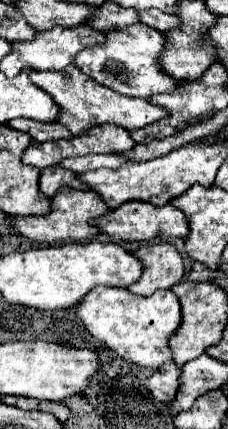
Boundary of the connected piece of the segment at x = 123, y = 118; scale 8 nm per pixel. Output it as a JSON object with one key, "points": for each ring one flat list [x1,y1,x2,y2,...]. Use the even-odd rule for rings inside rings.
{"points":[[66,66,64,70,58,70,58,72,32,70,30,78,32,78,32,82,36,82,36,86,46,90,56,100,56,104,60,104,58,122,68,126,72,130,72,134,76,134,76,136,88,134,90,128,102,126,102,124,116,124,126,130,138,130,138,128,144,128,146,124,154,124,168,116,166,108,156,106,144,98,128,98,128,96,108,90,106,86,100,86,96,80,88,78,76,66]]}

